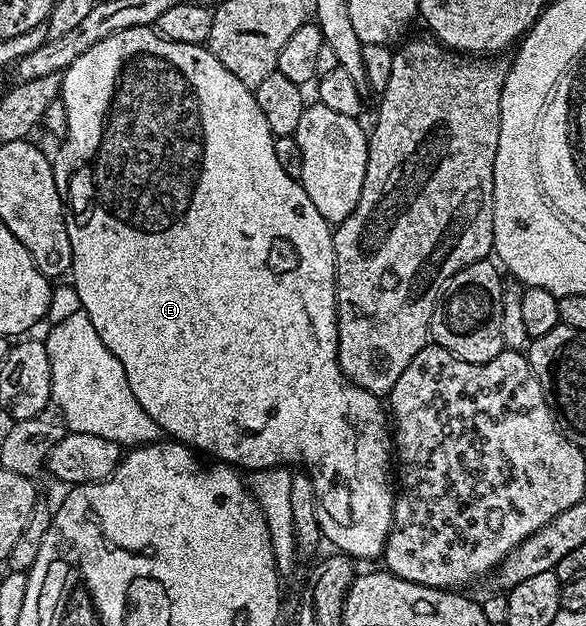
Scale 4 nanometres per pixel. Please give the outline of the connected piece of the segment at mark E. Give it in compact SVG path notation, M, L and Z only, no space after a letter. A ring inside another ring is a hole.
M139 26L138 28L126 28L122 32L114 32L114 36L106 36L106 40L98 40L94 48L86 48L74 64L70 64L62 71L60 80L60 98L66 106L66 131L64 138L59 143L60 151L54 154L54 165L52 171L58 184L60 199L64 201L64 223L66 232L70 236L70 248L72 249L72 268L70 279L76 285L76 298L79 309L85 310L90 316L90 321L94 323L94 328L98 328L98 336L102 336L102 344L118 356L122 368L126 368L126 376L130 380L130 392L134 392L134 397L142 408L150 415L150 420L154 420L160 425L161 431L169 439L183 442L185 447L193 451L201 452L205 450L208 454L213 454L221 463L227 464L233 468L239 468L244 472L254 470L265 470L292 462L305 462L307 469L312 476L314 492L316 493L316 505L318 507L316 515L320 525L320 533L325 539L333 542L335 549L341 554L348 555L353 560L359 558L379 559L384 553L384 545L388 539L388 534L392 531L392 513L396 503L397 491L394 489L394 438L390 433L390 418L386 413L379 397L362 388L358 388L350 382L342 372L340 361L338 360L338 328L336 327L336 257L334 256L334 244L332 243L333 227L324 219L322 212L314 208L310 196L306 196L303 186L297 179L286 176L286 171L278 165L278 160L274 153L274 144L276 138L270 132L270 124L266 124L266 116L262 116L262 108L258 108L256 95L218 56L214 56L207 45L198 44L178 44L174 40L166 40L156 33L152 26Z

